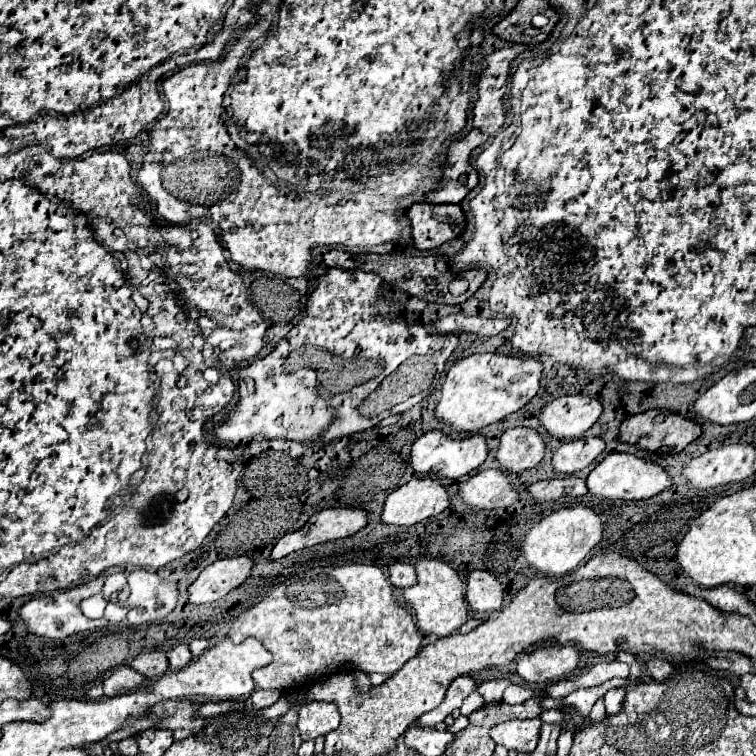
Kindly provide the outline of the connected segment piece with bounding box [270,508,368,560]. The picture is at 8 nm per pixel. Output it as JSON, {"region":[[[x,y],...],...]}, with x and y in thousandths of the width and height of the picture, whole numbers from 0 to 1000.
{"region":[[[434,672],[418,677],[397,701],[378,706],[360,725],[357,738],[368,741],[405,722],[460,712],[487,693],[487,677],[479,672]]]}

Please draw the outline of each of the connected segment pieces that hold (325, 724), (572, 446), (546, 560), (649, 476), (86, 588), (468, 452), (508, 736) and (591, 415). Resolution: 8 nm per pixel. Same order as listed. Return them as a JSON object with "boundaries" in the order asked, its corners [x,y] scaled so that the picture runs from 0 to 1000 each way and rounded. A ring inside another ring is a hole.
{"boundaries":[[[[407,929],[399,931],[394,952],[394,966],[399,979],[413,979],[421,974],[431,974],[450,958],[450,944],[444,931],[437,929]]],[[[775,577],[765,582],[746,585],[730,606],[730,619],[738,627],[759,627],[778,619],[796,598],[802,587],[791,577]]],[[[757,669],[757,672],[741,672],[722,683],[717,690],[712,690],[693,712],[690,730],[698,741],[698,746],[722,762],[746,762],[762,754],[778,730],[796,717],[799,706],[799,690],[791,677],[786,677],[778,669]]],[[[804,601],[780,627],[778,627],[778,648],[794,659],[807,661],[849,661],[860,659],[889,643],[889,632],[884,624],[862,611],[854,611],[839,601]]],[[[130,762],[114,772],[106,772],[106,775],[98,775],[93,780],[85,780],[85,783],[74,783],[69,788],[61,788],[61,791],[45,791],[40,796],[34,796],[29,804],[26,804],[26,817],[32,820],[32,825],[37,828],[37,833],[48,841],[61,841],[61,844],[87,844],[87,841],[95,841],[95,839],[103,839],[103,836],[111,836],[111,833],[122,833],[122,831],[130,831],[130,828],[140,828],[143,820],[132,817],[132,820],[119,820],[114,817],[108,810],[106,810],[106,796],[116,788],[124,788],[130,786],[132,780],[138,778],[138,762]]],[[[569,569],[558,579],[553,579],[545,590],[545,619],[548,619],[548,624],[556,624],[556,627],[574,624],[579,632],[606,635],[606,632],[616,630],[619,624],[630,622],[643,608],[643,603],[646,603],[646,587],[638,574],[627,574],[627,577],[603,582],[603,579],[590,577],[585,569]]],[[[714,950],[704,952],[672,952],[648,966],[648,976],[656,984],[669,987],[672,992],[685,992],[685,995],[706,995],[712,976],[714,976]]],[[[743,524],[717,542],[714,558],[733,579],[765,579],[783,566],[794,548],[796,534],[791,526]]]]}

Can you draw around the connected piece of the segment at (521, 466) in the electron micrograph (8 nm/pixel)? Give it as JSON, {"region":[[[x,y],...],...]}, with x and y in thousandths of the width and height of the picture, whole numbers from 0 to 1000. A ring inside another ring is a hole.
{"region":[[[675,566],[661,579],[656,608],[667,624],[693,624],[714,614],[722,598],[720,579],[704,566]]]}

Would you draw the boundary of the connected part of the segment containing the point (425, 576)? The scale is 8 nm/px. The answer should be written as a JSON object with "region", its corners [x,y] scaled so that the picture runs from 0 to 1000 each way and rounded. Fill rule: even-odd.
{"region":[[[556,741],[550,746],[550,772],[532,780],[532,791],[545,802],[550,825],[561,839],[574,839],[579,844],[601,839],[619,820],[616,778],[606,757],[587,741]]]}

